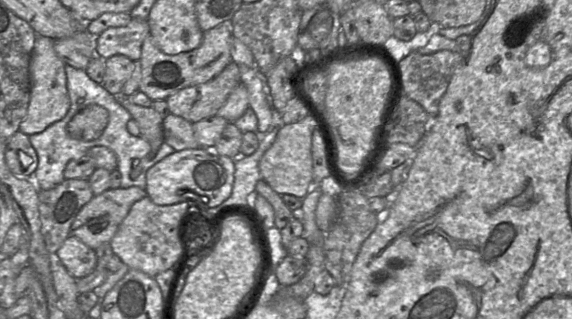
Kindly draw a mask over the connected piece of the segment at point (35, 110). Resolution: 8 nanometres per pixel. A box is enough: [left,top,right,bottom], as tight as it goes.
[19,35,70,133]

